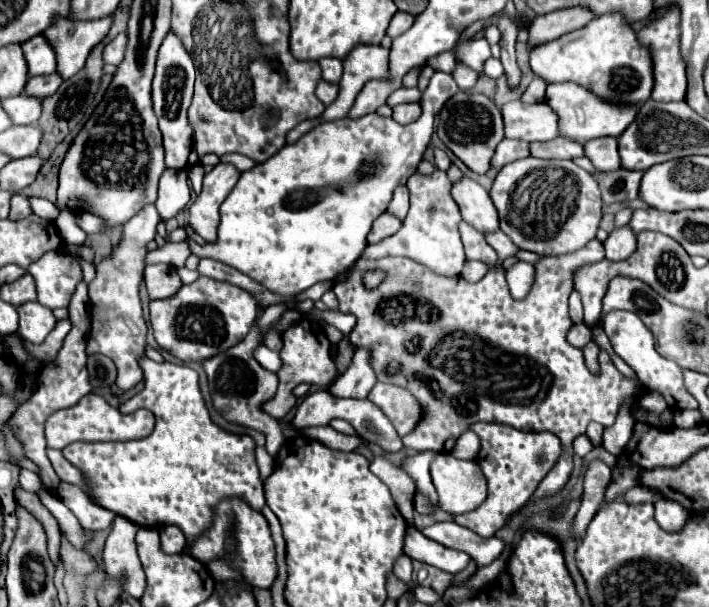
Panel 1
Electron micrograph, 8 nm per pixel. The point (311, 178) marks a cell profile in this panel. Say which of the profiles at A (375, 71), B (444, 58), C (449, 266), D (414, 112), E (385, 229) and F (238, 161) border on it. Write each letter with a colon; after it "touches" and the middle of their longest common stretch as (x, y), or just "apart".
A: touches (333, 121)
B: touches (444, 72)
C: touches (410, 176)
D: touches (410, 122)
E: touches (371, 227)
F: touches (249, 169)

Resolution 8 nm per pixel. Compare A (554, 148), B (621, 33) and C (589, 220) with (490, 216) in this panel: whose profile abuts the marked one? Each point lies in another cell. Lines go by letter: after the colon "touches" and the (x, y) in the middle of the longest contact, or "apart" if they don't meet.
A: apart
B: apart
C: touches (494, 207)

